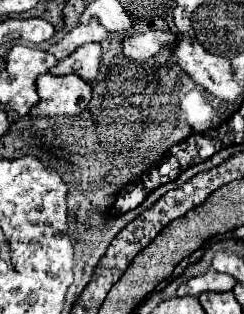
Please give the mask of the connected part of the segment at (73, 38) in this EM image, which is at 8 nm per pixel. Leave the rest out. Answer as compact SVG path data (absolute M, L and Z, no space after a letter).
M91 19L87 25L77 25L77 27L73 27L59 43L51 45L47 51L53 53L57 59L65 59L65 57L71 55L79 45L99 43L103 37L107 37L107 31L105 31L95 19Z

